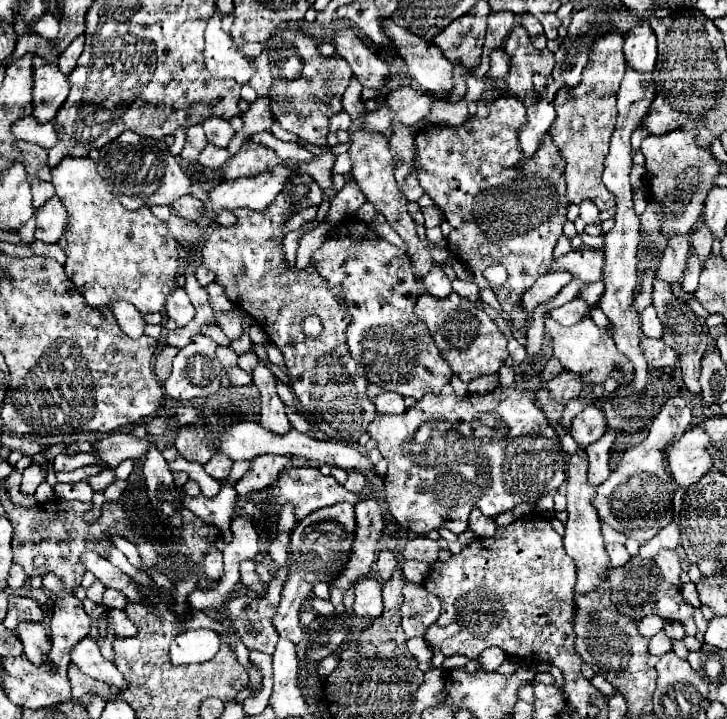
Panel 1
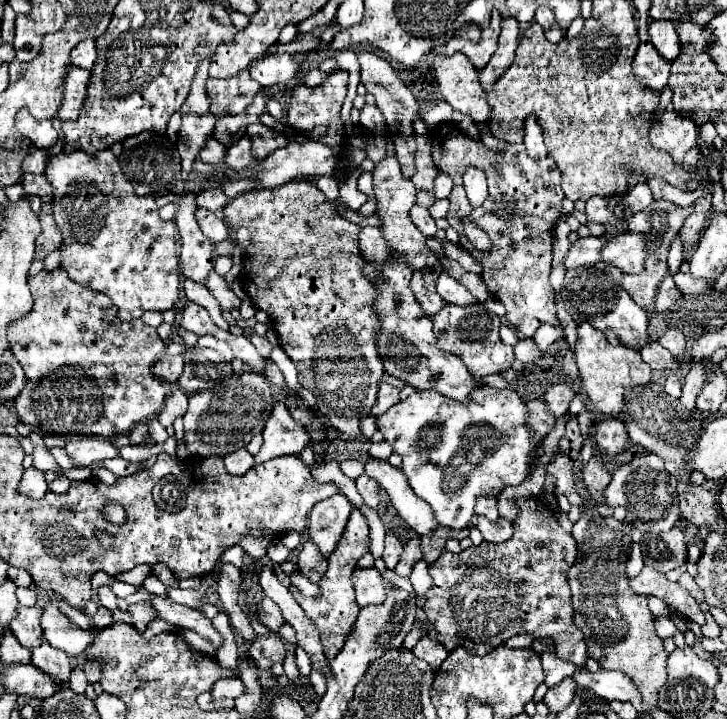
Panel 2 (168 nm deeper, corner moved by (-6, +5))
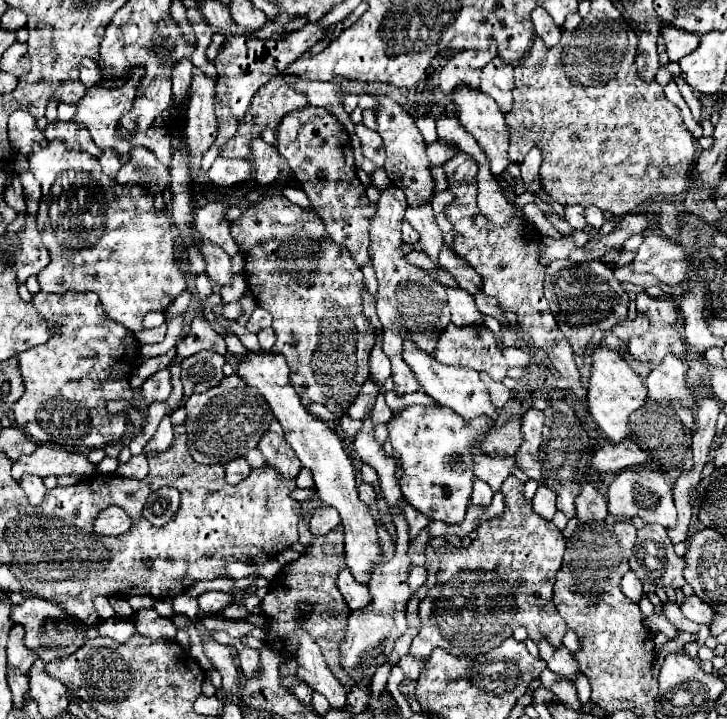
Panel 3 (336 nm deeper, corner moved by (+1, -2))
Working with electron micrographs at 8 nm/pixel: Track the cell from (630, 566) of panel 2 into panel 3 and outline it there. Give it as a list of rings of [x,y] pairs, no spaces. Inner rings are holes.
[[[629,570],[629,574],[621,580],[621,590],[627,598],[631,598],[635,604],[645,596],[645,590],[643,590],[643,582],[635,576],[635,572]]]

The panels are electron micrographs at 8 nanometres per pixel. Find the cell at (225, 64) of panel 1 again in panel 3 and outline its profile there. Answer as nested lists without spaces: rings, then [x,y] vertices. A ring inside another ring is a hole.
[[[285,74],[283,76],[287,84],[291,84],[297,92],[307,92],[307,100],[311,100],[311,106],[321,106],[327,112],[331,112],[349,132],[353,132],[353,122],[349,114],[345,112],[341,100],[337,98],[337,90],[333,82],[311,82],[311,80],[299,80],[295,76]]]

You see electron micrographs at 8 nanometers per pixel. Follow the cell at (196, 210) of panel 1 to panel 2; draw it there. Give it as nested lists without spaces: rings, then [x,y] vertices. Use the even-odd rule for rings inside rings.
[[[198,207],[194,215],[196,215],[196,221],[198,221],[200,229],[204,231],[204,235],[206,235],[212,243],[220,243],[220,241],[224,241],[224,239],[228,237],[226,225],[224,225],[222,219],[218,219],[212,211]]]

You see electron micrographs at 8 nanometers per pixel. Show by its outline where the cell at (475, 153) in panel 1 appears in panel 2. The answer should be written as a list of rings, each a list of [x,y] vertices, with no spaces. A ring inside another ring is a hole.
[[[452,129],[452,137],[434,141],[432,159],[438,171],[450,175],[454,181],[446,219],[460,233],[460,245],[484,263],[482,279],[492,297],[506,307],[506,319],[512,325],[518,325],[524,337],[532,337],[540,323],[556,325],[554,289],[548,283],[552,269],[552,233],[556,223],[568,217],[562,209],[564,193],[560,189],[560,169],[556,167],[556,161],[552,157],[530,159],[524,145],[508,143],[506,149],[484,147],[480,139],[468,137],[458,129]],[[468,167],[482,169],[488,179],[488,197],[480,207],[470,205],[462,185],[462,175]],[[466,219],[488,233],[488,251],[476,249],[464,235]]]

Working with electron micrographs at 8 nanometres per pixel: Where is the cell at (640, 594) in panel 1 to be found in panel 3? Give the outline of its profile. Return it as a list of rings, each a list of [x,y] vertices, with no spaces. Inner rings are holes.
[[[667,602],[667,604],[665,604],[665,616],[667,616],[667,620],[669,620],[679,632],[689,632],[689,634],[697,634],[697,632],[699,632],[699,626],[697,626],[695,622],[687,620],[687,618],[681,614],[681,610],[679,610],[677,604]]]

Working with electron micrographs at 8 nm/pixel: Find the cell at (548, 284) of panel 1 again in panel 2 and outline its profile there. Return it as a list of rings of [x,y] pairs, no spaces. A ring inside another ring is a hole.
[[[586,237],[586,239],[578,239],[576,243],[572,243],[572,247],[564,259],[566,271],[582,267],[582,265],[598,263],[600,261],[598,253],[602,249],[602,243],[606,243],[606,239],[602,239],[602,237]]]

